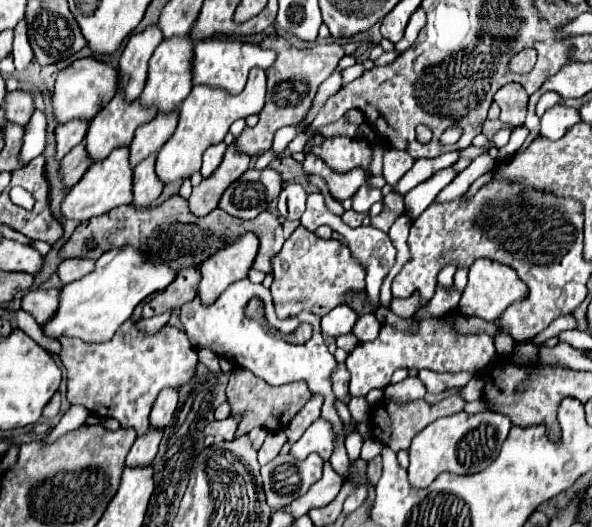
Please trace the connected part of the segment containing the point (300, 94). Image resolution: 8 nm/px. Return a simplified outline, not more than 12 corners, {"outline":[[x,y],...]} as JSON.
{"outline":[[280,34],[264,38],[278,58],[266,70],[260,122],[238,148],[270,150],[276,130],[300,124],[344,48],[300,50]]}

